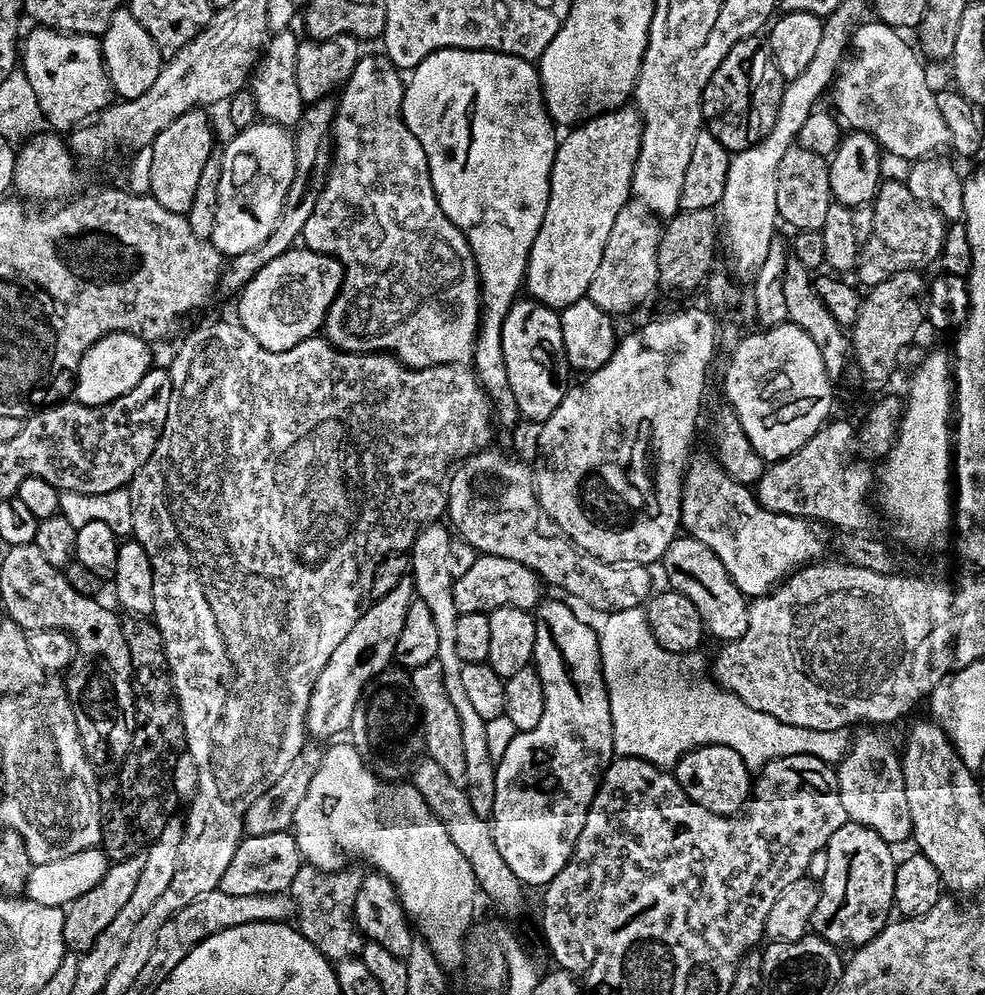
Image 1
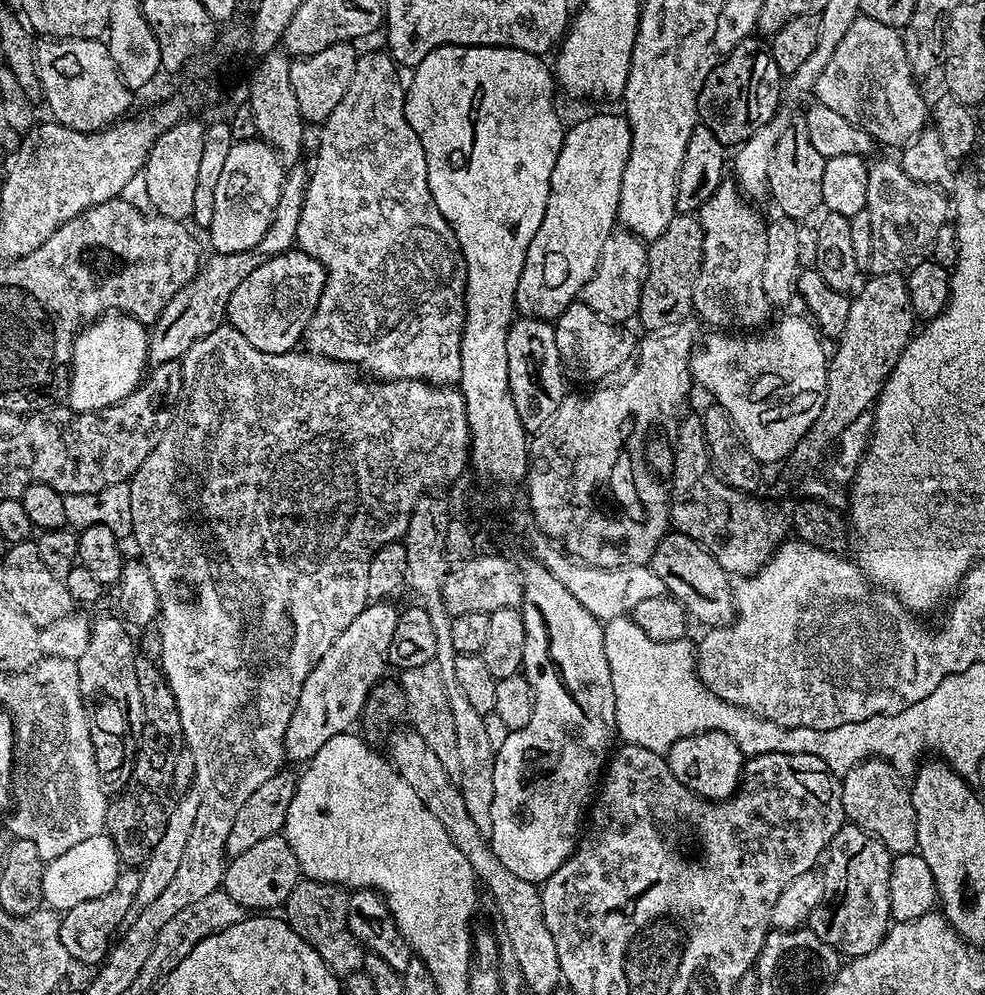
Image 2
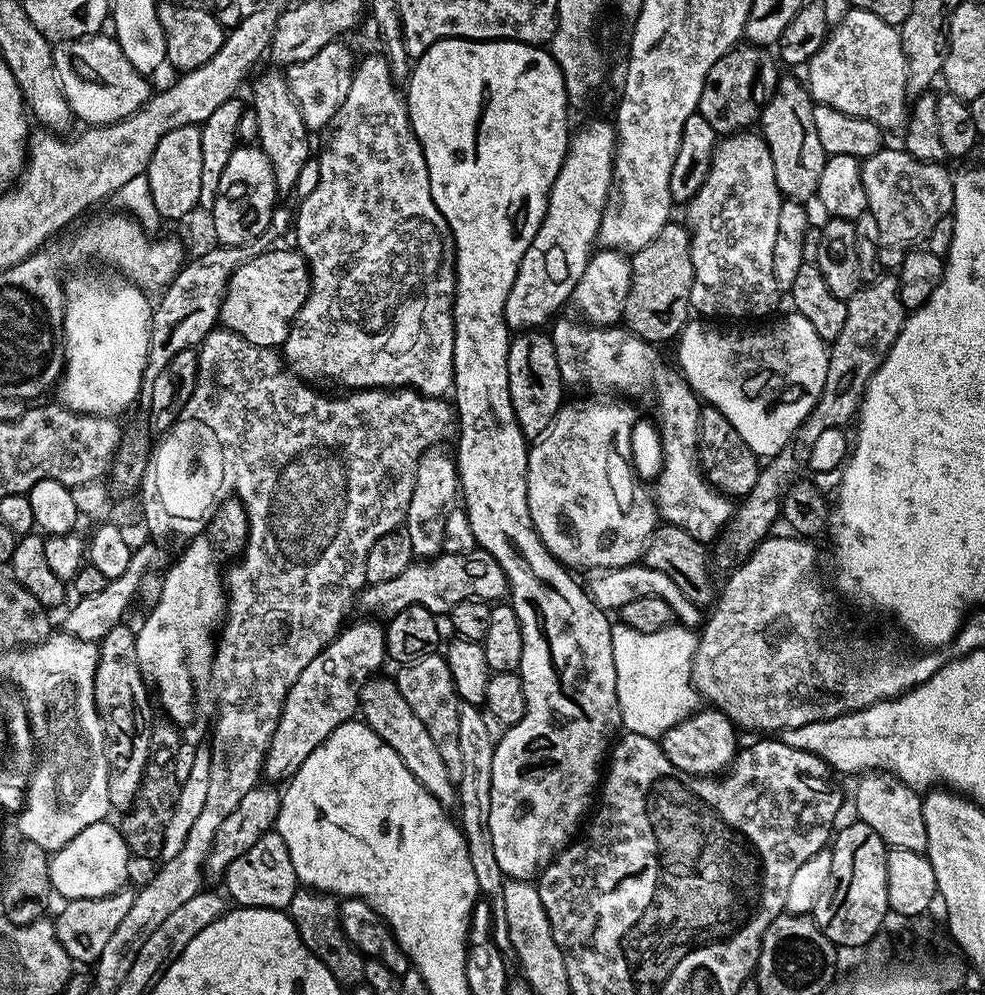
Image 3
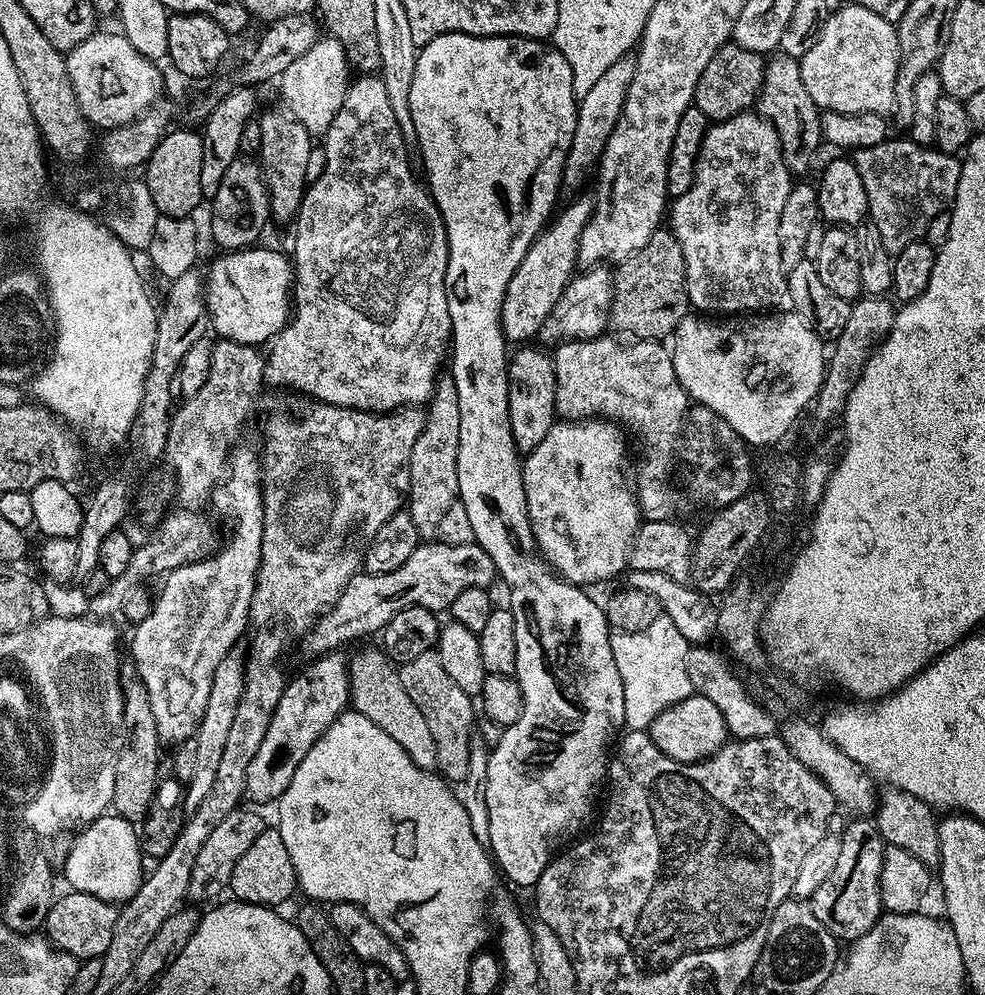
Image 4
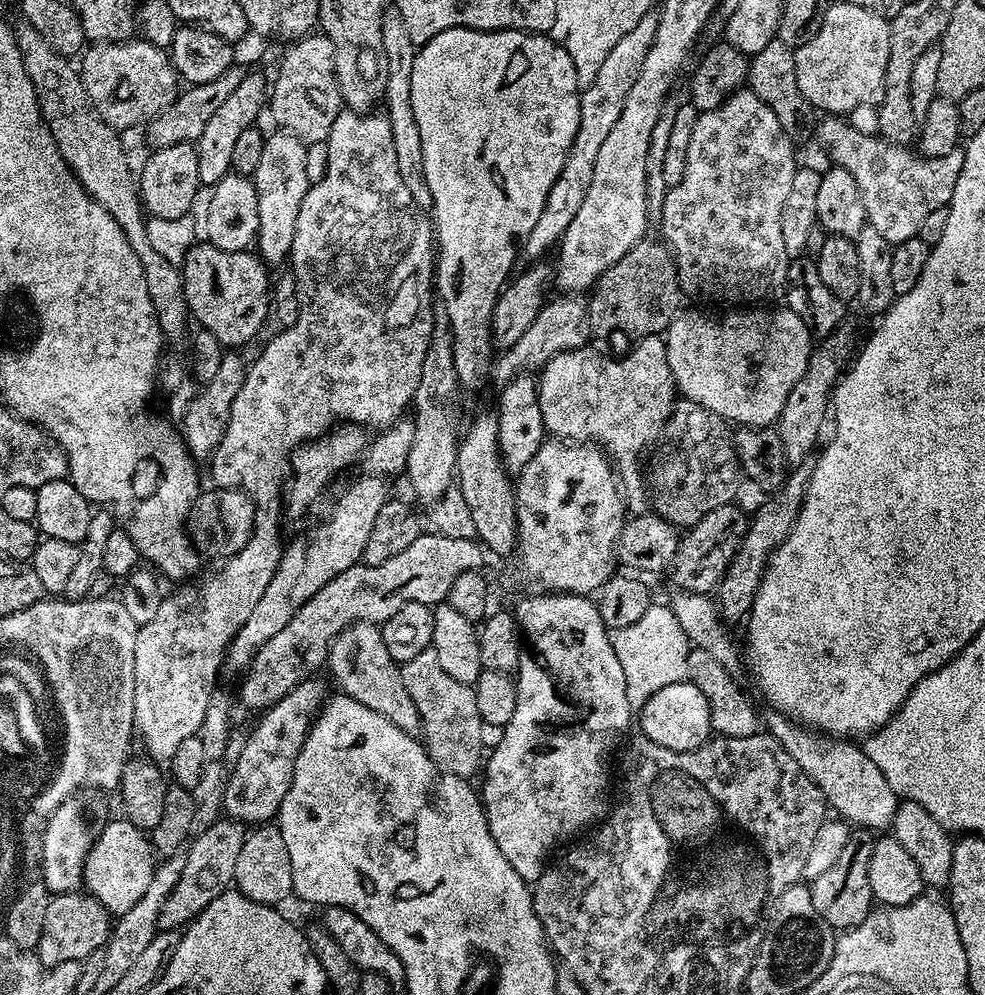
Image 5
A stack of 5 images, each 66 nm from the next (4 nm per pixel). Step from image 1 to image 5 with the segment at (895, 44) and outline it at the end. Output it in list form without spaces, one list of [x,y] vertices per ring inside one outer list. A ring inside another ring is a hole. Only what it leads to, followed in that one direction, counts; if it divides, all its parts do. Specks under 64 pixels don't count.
[[[847,2],[829,3],[826,14],[822,18],[822,26],[818,26],[818,34],[814,34],[814,38],[810,38],[810,42],[806,42],[801,48],[795,49],[796,57],[794,58],[794,66],[796,67],[796,77],[798,78],[798,90],[802,90],[802,94],[808,99],[813,109],[819,110],[824,114],[848,114],[856,106],[862,103],[870,103],[879,105],[882,102],[882,94],[886,86],[886,62],[890,58],[890,24],[881,13],[871,12],[862,6],[850,6]]]

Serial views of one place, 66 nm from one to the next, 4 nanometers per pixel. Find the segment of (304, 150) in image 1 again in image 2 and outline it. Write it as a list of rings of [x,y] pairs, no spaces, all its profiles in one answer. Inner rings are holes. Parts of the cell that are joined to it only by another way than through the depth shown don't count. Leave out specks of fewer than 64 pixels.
[[[298,162],[293,168],[287,169],[284,177],[284,185],[280,187],[278,206],[272,208],[272,221],[262,234],[262,239],[249,248],[237,248],[235,250],[220,250],[203,261],[197,268],[192,280],[188,280],[166,302],[162,314],[150,325],[148,334],[148,364],[159,366],[167,360],[182,358],[198,342],[198,338],[206,338],[215,328],[225,323],[228,314],[228,303],[230,294],[238,290],[238,285],[250,274],[250,270],[256,270],[270,258],[289,251],[296,244],[298,234],[298,222],[302,218],[302,206],[308,189],[308,177],[310,175],[307,167]]]

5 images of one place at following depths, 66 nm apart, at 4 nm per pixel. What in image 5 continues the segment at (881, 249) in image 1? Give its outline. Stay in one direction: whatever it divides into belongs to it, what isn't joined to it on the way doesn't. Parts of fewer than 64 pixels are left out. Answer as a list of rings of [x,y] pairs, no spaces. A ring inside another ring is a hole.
[[[828,114],[820,119],[824,120],[815,121],[817,142],[828,151],[828,156],[832,159],[831,163],[835,167],[850,170],[854,182],[858,182],[858,194],[862,194],[862,206],[866,206],[867,227],[878,230],[878,234],[882,234],[882,238],[886,238],[888,244],[895,246],[919,236],[924,219],[933,210],[947,208],[954,194],[954,186],[958,186],[958,174],[962,174],[963,147],[958,146],[950,150],[950,154],[930,158],[921,156],[919,151],[911,147],[892,144],[879,135],[868,135],[861,130],[856,130],[843,115]]]

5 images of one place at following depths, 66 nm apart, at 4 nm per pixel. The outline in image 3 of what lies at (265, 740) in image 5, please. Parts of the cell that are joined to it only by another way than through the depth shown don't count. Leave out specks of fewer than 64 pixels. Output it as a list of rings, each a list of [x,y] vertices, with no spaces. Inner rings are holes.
[[[364,618],[353,628],[345,627],[326,647],[298,674],[298,682],[290,686],[290,694],[278,720],[278,730],[270,742],[270,750],[264,756],[263,779],[268,782],[287,782],[293,774],[318,750],[320,744],[330,738],[338,726],[357,715],[360,691],[373,679],[374,674],[386,664],[383,623]]]

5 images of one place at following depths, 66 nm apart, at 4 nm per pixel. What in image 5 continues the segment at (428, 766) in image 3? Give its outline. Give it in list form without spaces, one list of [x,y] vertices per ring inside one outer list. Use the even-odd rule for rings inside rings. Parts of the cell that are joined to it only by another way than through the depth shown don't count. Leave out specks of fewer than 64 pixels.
[[[357,622],[338,633],[332,649],[328,651],[327,667],[332,668],[332,676],[340,683],[339,691],[343,695],[390,718],[390,722],[394,722],[394,726],[398,726],[403,732],[420,732],[418,709],[414,707],[410,694],[406,694],[400,665],[394,658],[390,658],[390,650],[386,650],[386,642],[382,642],[382,634],[377,625]]]

